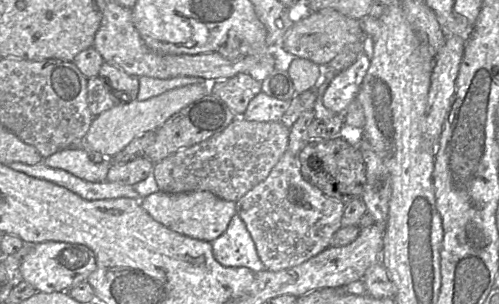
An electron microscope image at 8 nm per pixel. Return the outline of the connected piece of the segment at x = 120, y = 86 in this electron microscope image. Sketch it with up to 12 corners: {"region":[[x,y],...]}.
{"region":[[104,62],[99,71],[117,104],[137,101],[139,78]]}

